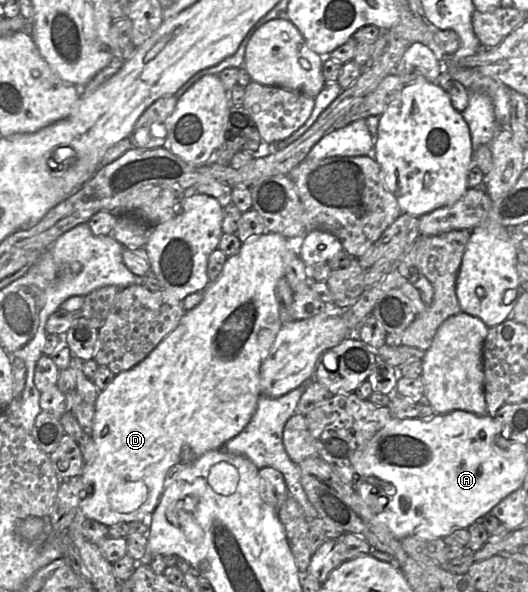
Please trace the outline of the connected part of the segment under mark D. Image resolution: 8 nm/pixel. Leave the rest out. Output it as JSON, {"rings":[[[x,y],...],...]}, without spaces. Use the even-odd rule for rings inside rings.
{"rings":[[[271,232],[254,236],[242,243],[239,252],[227,258],[219,278],[214,282],[210,282],[204,290],[204,297],[201,303],[195,308],[186,311],[178,326],[144,360],[132,369],[116,374],[112,382],[103,391],[100,391],[95,403],[92,435],[96,447],[96,458],[92,463],[84,463],[81,474],[85,484],[93,487],[93,492],[82,499],[79,505],[79,511],[84,517],[96,520],[107,527],[119,523],[146,521],[159,502],[164,491],[166,474],[172,466],[180,464],[187,468],[204,453],[220,449],[225,442],[239,434],[248,424],[259,399],[261,364],[268,355],[276,335],[283,325],[280,319],[275,290],[278,281],[284,277],[284,255],[289,249],[292,249],[291,241],[280,234]]]}

